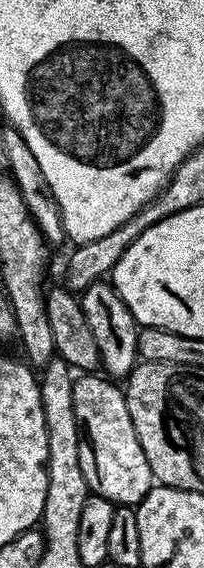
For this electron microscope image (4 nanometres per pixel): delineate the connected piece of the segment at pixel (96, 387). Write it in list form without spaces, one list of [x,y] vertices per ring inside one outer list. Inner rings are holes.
[[[81,373],[74,381],[74,416],[78,419],[78,460],[82,460],[82,472],[86,476],[89,491],[119,505],[135,507],[152,489],[154,479],[150,464],[142,452],[142,444],[138,444],[123,389],[99,373]]]

